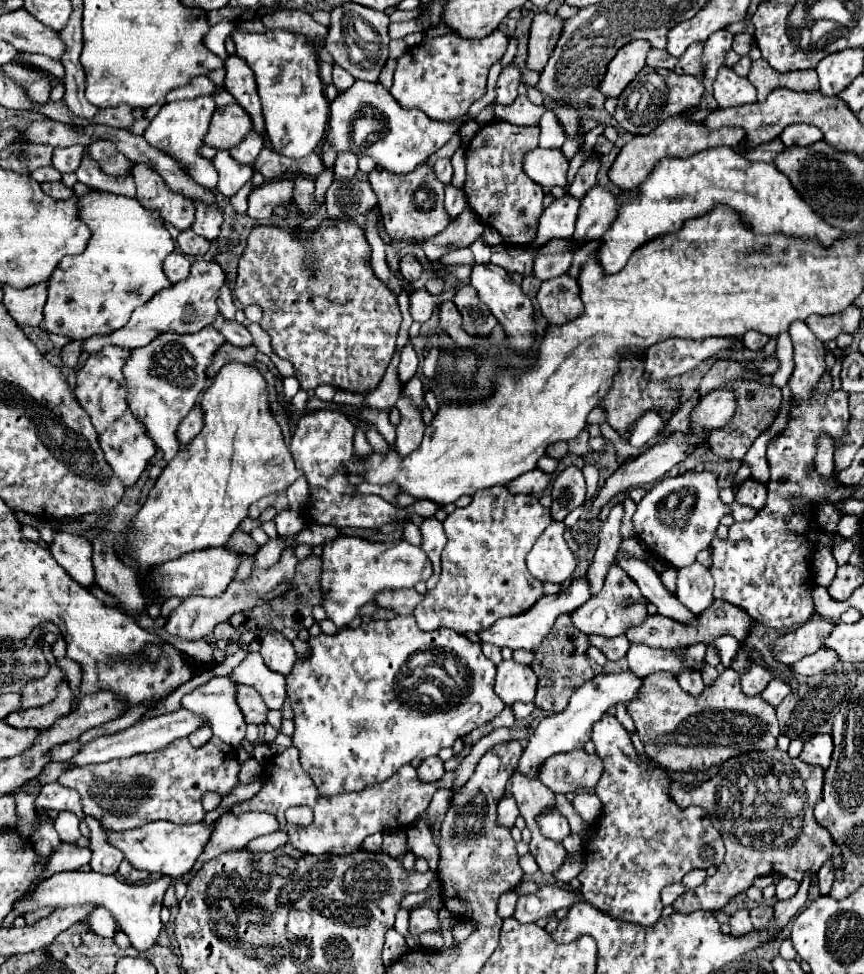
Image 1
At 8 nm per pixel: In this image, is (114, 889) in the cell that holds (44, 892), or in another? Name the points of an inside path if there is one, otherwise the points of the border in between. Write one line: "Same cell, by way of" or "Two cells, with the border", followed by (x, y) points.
Same cell, by way of (79, 884)

